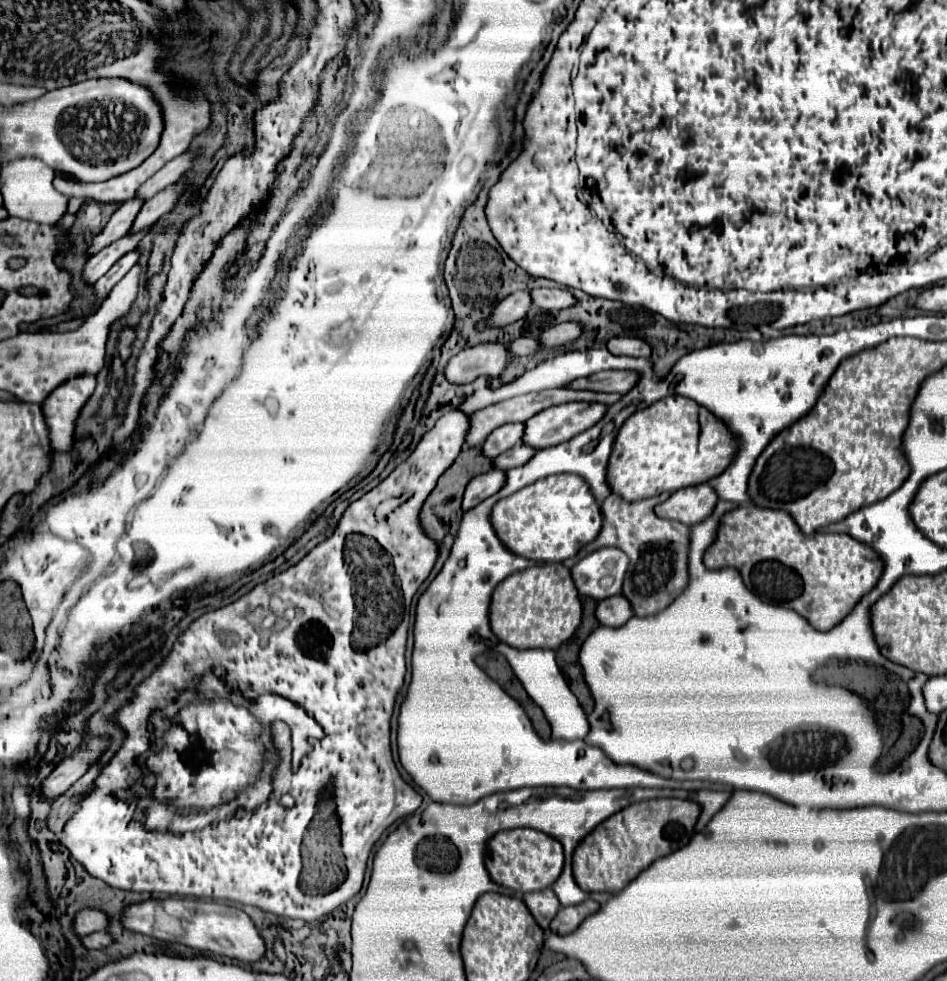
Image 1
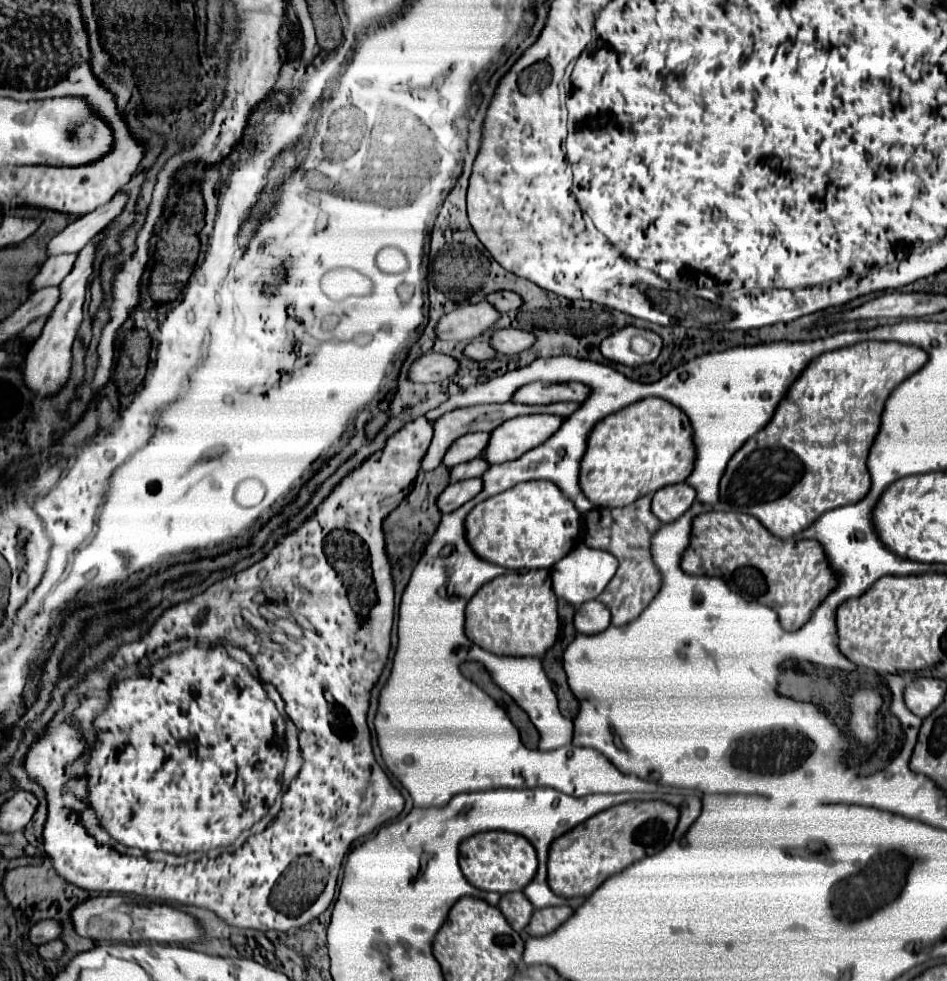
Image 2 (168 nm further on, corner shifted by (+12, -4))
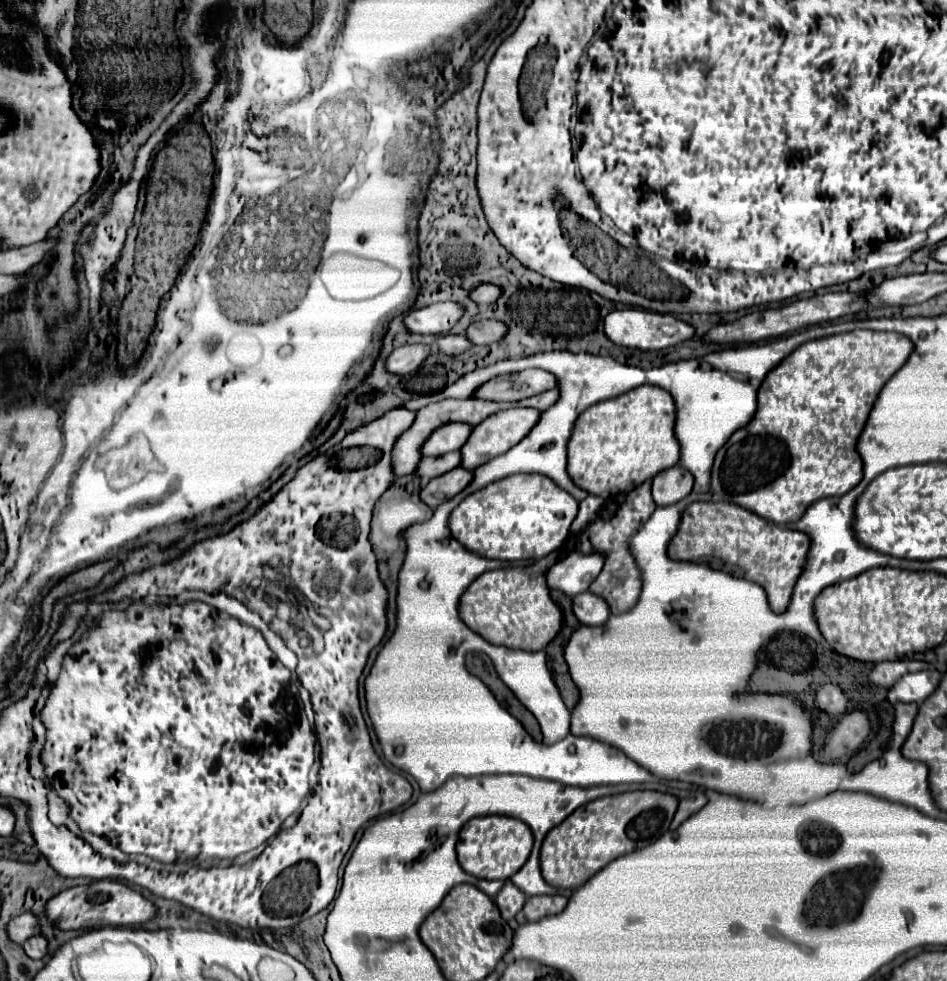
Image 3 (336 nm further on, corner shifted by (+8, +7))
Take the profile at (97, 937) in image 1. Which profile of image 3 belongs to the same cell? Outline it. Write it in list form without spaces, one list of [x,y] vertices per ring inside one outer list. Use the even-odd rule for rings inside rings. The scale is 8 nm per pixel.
[[[33,936],[33,938],[29,938],[29,940],[23,944],[23,950],[25,950],[25,954],[27,954],[29,958],[39,960],[39,958],[43,958],[43,956],[47,954],[47,940],[45,940],[43,936]]]

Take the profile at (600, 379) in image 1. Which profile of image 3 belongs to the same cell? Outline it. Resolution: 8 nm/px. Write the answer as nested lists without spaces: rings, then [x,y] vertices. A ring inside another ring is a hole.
[[[523,370],[513,374],[497,376],[485,384],[481,384],[471,398],[479,400],[495,400],[495,402],[517,402],[527,396],[535,396],[543,390],[557,388],[555,378],[545,370]]]

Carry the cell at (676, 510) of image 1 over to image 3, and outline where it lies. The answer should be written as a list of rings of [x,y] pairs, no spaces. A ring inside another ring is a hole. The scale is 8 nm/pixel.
[[[671,466],[659,472],[651,482],[653,500],[657,506],[669,506],[683,500],[693,488],[693,476],[683,466]]]

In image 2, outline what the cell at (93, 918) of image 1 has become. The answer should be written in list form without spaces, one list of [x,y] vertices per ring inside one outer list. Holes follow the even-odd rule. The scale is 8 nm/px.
[[[45,919],[45,921],[39,921],[39,923],[31,929],[29,937],[31,937],[31,943],[43,945],[43,943],[49,943],[49,941],[53,941],[53,939],[59,939],[61,933],[63,933],[63,927],[61,927],[59,921],[55,921],[55,919]]]

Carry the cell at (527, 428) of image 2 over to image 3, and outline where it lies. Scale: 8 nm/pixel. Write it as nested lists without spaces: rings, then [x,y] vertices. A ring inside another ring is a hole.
[[[511,408],[511,410],[503,410],[497,414],[491,414],[489,418],[485,418],[481,424],[477,424],[467,442],[461,446],[461,468],[465,470],[475,470],[477,466],[485,464],[487,460],[507,452],[511,446],[515,446],[519,440],[523,440],[523,436],[527,436],[527,432],[535,426],[535,420],[539,420],[541,412],[535,412],[531,408]]]

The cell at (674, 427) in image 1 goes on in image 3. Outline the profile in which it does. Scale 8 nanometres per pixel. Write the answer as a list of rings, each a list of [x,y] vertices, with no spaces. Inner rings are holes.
[[[639,386],[617,398],[597,402],[587,408],[583,416],[577,418],[571,438],[567,442],[567,474],[571,480],[589,494],[609,498],[619,492],[629,492],[631,488],[653,478],[657,472],[675,466],[679,462],[679,444],[673,434],[675,424],[675,404],[667,390],[657,386]]]

